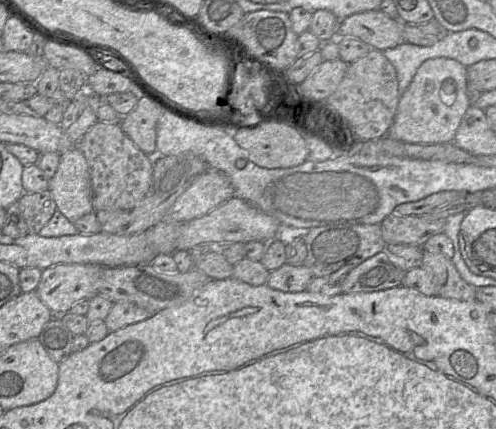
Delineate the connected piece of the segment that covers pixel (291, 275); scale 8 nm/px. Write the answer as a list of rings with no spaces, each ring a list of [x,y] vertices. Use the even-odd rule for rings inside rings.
[[[285,263],[269,273],[266,284],[283,292],[302,292],[307,290],[313,278],[312,272],[304,264],[293,266]]]

